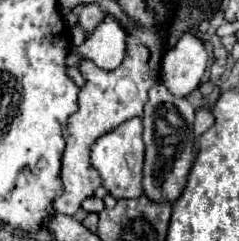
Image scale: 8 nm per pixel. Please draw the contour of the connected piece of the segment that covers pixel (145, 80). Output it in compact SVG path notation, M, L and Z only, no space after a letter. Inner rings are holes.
M136 31L136 33L130 33L126 41L128 41L126 57L122 65L114 71L100 71L88 59L80 63L80 73L84 75L86 85L80 89L80 95L78 95L78 111L70 115L68 127L66 127L68 137L66 137L66 149L62 155L62 169L60 169L60 181L64 185L64 191L52 201L54 211L62 215L74 215L80 209L82 201L92 197L94 189L98 189L102 183L98 171L90 163L90 147L96 141L96 137L118 127L120 123L132 117L140 117L142 107L148 99L146 97L148 89L160 81L158 71L164 55L162 39L152 35L152 31Z

